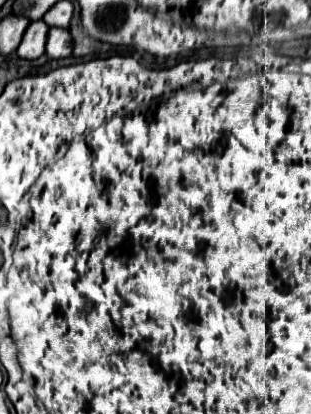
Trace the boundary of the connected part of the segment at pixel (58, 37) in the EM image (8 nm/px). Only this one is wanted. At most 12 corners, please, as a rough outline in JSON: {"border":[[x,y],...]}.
{"border":[[51,27],[45,53],[53,59],[71,55],[67,29]]}

